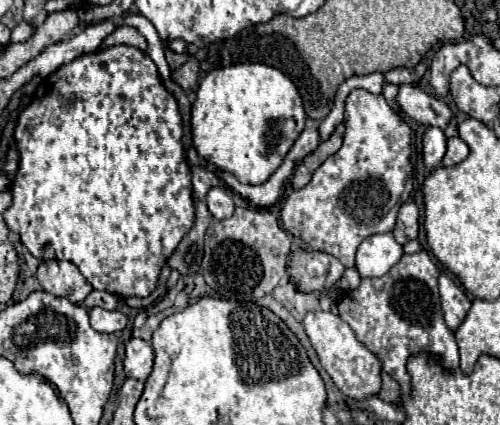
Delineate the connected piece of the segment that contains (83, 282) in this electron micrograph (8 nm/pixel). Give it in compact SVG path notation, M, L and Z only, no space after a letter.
M68 260L42 262L38 266L36 278L42 290L68 298L74 304L82 304L84 298L92 292L90 282L78 272L78 268Z

